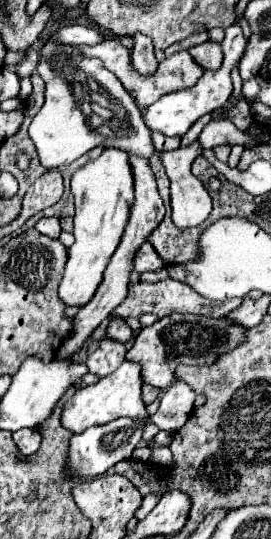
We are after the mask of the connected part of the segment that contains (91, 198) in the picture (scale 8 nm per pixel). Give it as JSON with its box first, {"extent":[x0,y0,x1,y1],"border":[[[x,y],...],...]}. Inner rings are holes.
{"extent":[59,148,133,304],"border":[[[105,148],[103,156],[79,168],[71,178],[75,196],[75,244],[69,248],[69,260],[59,284],[59,298],[69,304],[87,304],[103,280],[103,272],[121,242],[127,218],[133,206],[133,170],[129,154],[119,148]]]}

